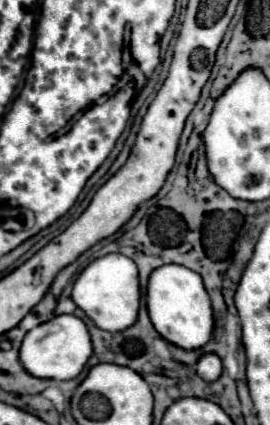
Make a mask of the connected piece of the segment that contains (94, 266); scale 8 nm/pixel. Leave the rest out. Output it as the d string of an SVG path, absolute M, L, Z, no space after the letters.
M109 253L105 257L95 259L79 273L77 281L73 283L71 299L103 331L123 331L131 327L139 311L137 265L121 253Z

